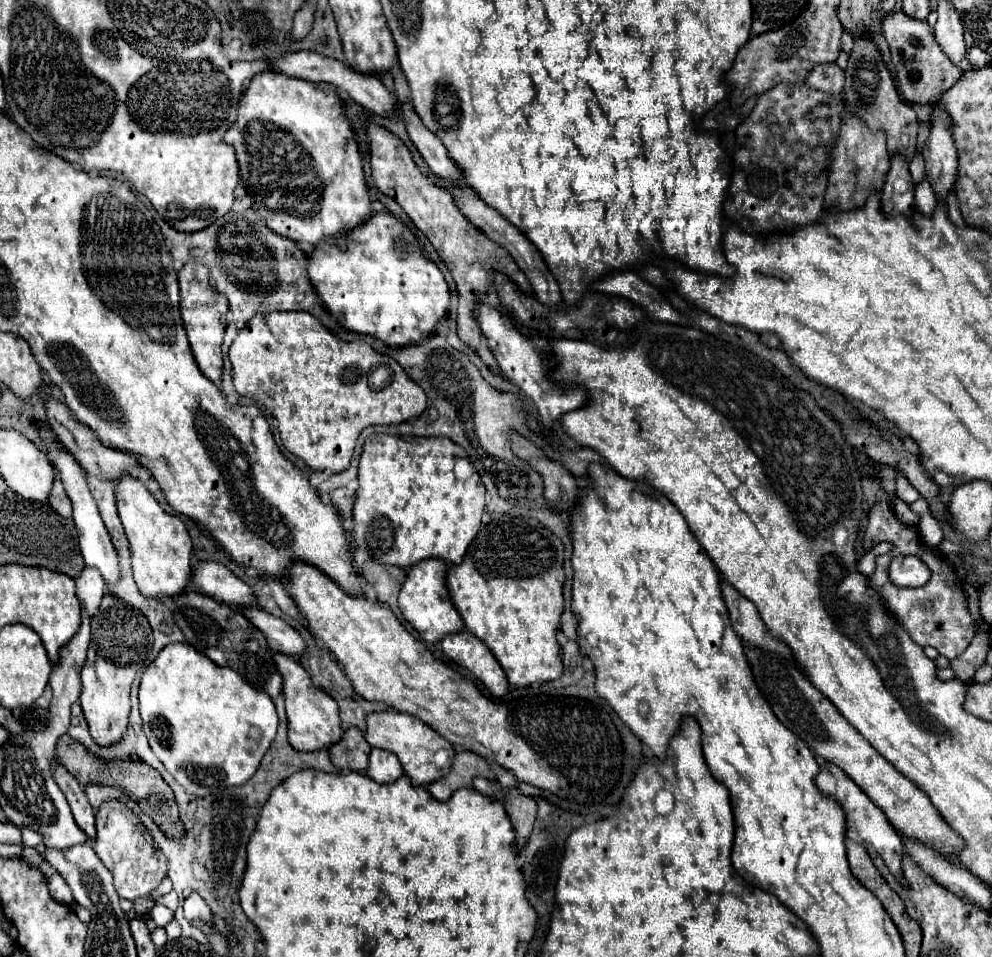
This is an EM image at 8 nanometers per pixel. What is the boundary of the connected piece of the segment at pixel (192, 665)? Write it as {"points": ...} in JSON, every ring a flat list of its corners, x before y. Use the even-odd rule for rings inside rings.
{"points":[[187,643,167,645,145,669,139,685,139,709,155,757,187,793,197,797,247,783,279,727,267,693,253,689,229,667,211,663]]}

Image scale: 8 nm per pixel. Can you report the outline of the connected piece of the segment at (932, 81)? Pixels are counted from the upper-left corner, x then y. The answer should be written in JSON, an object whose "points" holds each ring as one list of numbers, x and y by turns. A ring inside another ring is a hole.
{"points":[[903,11,891,13,883,19,883,35,891,51,891,63,897,71,897,85,907,101,933,103,961,79,963,73,955,63,951,63,951,59,947,59,947,55,943,55,943,49,935,43,935,33,927,21,915,21]]}

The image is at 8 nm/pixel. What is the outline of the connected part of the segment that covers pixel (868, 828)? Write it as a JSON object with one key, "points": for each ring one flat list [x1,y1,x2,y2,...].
{"points":[[835,765,821,767,821,771,815,777,815,785,825,797,835,797,835,801,841,805,841,809,845,813,845,819,847,819,845,837,853,843,859,843,859,845,873,845,875,851,883,857,889,871,893,875,903,875,903,865,901,865,901,861,903,861,903,841,901,841,899,833,895,831,895,827,887,821,885,813,861,791,861,787,851,777,847,777,845,771,841,771]]}

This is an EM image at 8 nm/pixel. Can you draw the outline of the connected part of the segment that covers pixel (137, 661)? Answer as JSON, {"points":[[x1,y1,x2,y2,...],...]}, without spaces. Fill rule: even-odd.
{"points":[[103,597,97,615,91,619,89,655,81,671,81,707,89,725,89,733,101,747,111,747,123,739,129,725,129,689,139,669,143,669,153,647,153,631,147,617,121,601,119,597]]}

